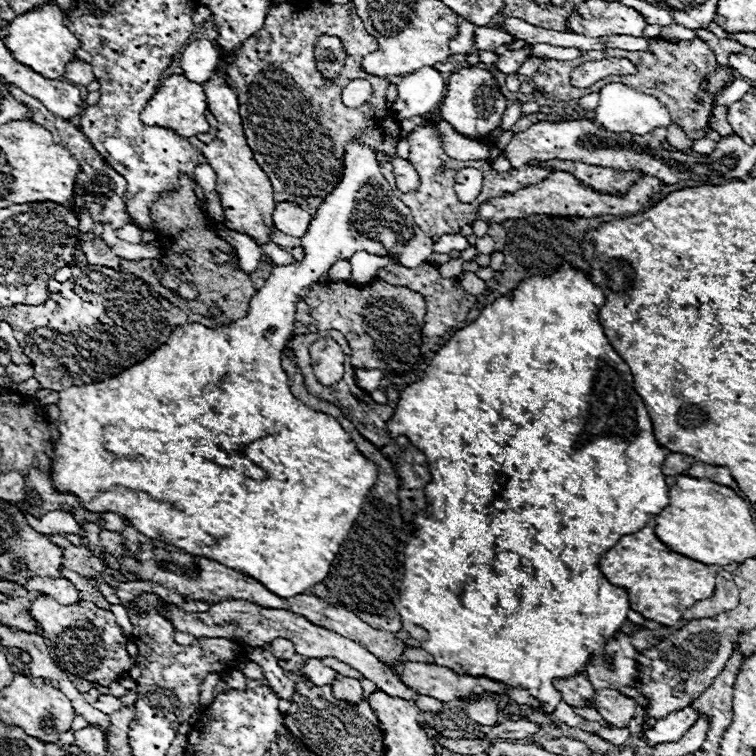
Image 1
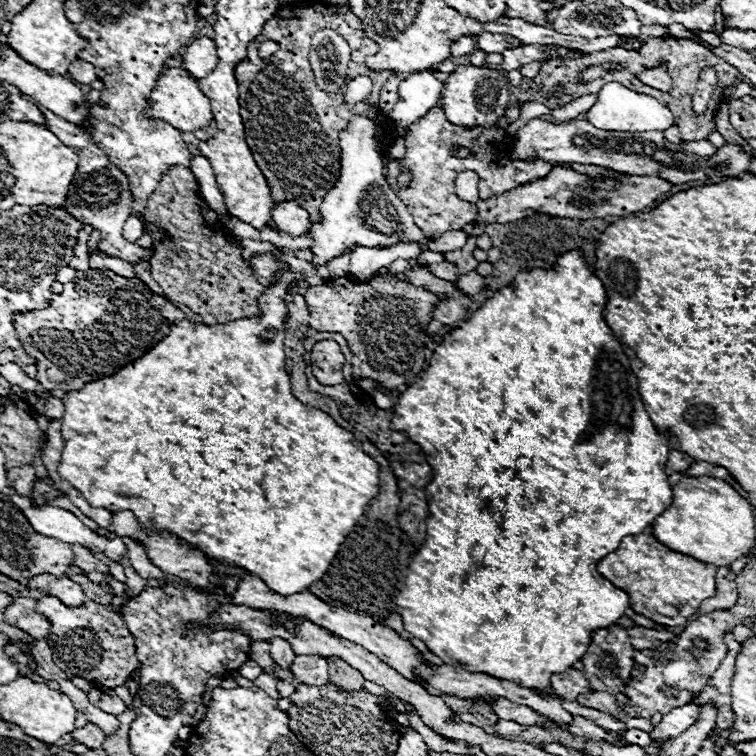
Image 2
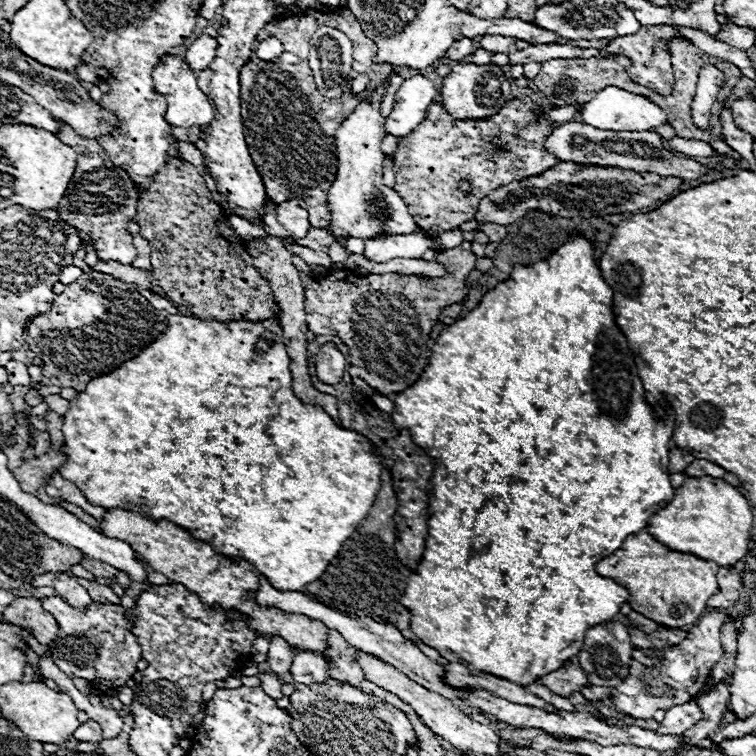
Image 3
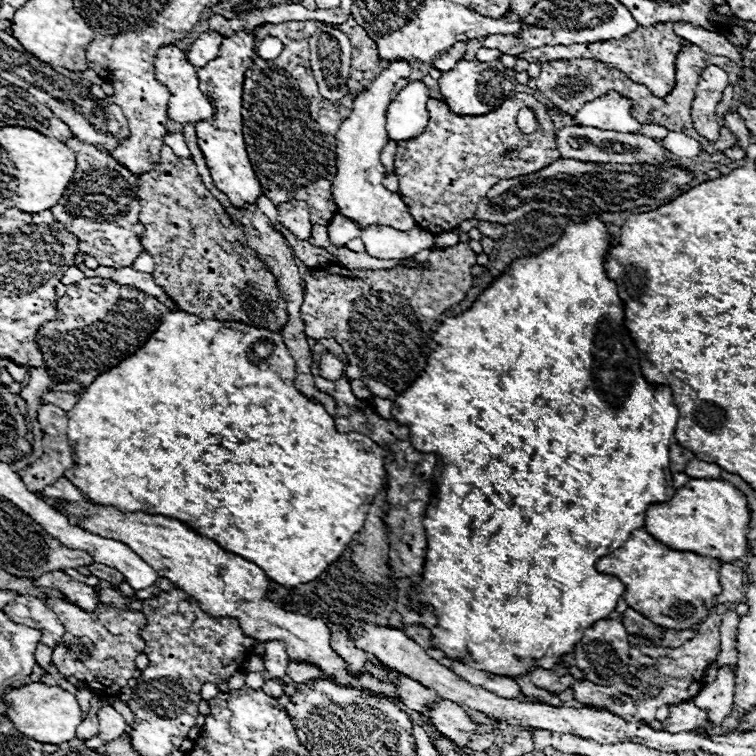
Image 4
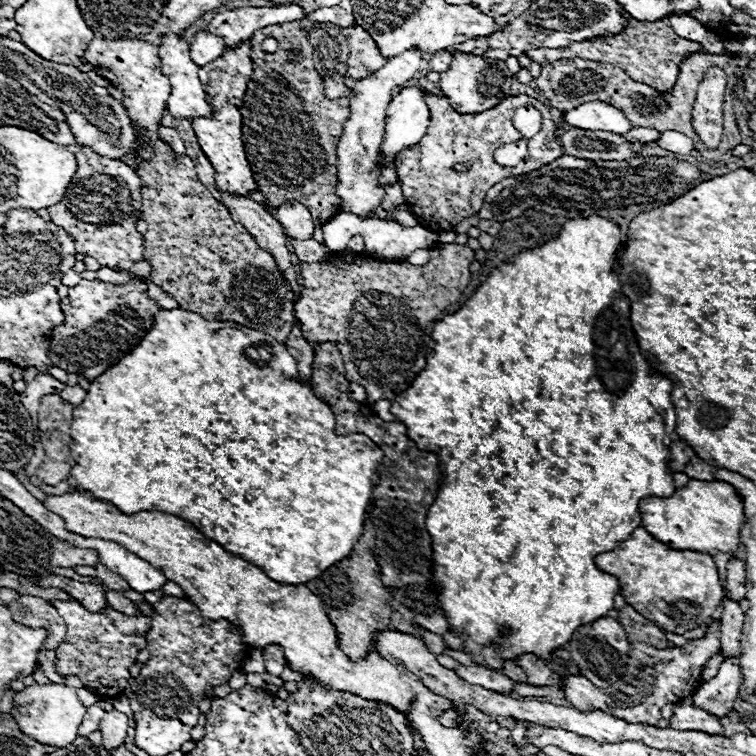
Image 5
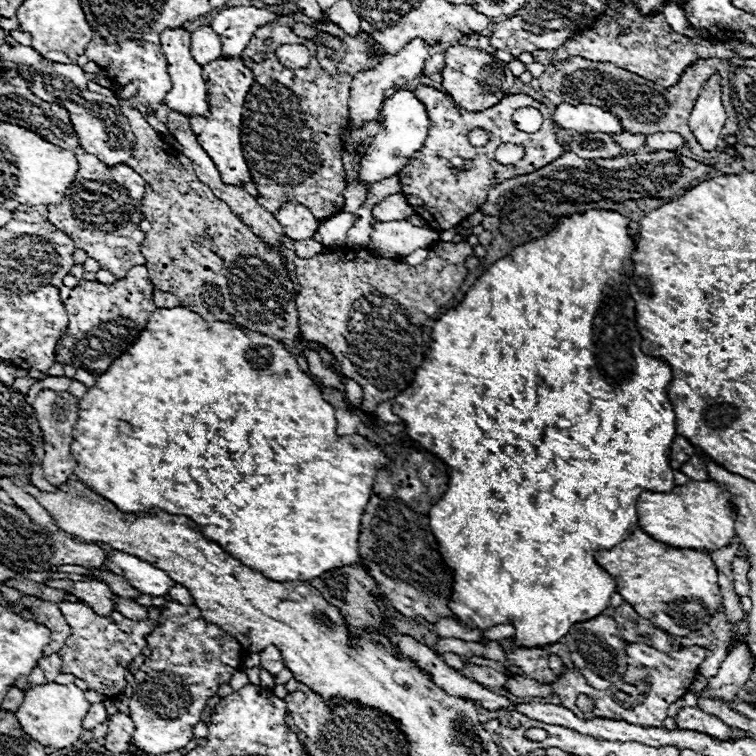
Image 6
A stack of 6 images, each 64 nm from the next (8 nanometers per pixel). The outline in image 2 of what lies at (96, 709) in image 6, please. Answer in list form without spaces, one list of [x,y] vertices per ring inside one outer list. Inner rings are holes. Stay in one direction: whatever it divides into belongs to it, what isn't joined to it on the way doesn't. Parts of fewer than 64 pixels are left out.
[[[86,724],[84,728],[76,728],[72,732],[72,736],[78,744],[88,746],[90,750],[100,750],[104,744],[104,738],[106,738],[106,734],[96,724]]]

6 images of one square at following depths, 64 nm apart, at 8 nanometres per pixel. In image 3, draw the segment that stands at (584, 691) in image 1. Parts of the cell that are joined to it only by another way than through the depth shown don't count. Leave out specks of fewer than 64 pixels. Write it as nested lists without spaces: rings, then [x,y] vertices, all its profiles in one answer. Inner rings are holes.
[[[574,664],[562,668],[562,670],[556,670],[552,674],[546,674],[538,682],[544,684],[546,688],[550,688],[554,694],[564,696],[564,698],[572,696],[574,692],[580,692],[584,686],[590,686],[584,670],[580,670],[580,666],[574,666]]]

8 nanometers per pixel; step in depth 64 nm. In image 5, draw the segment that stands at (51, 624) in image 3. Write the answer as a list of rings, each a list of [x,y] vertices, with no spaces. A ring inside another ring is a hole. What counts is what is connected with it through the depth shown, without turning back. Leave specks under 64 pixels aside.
[[[20,596],[8,604],[8,610],[12,612],[12,618],[20,624],[32,628],[46,628],[48,638],[44,640],[44,646],[48,650],[56,650],[60,642],[64,642],[66,624],[50,602],[38,596]]]

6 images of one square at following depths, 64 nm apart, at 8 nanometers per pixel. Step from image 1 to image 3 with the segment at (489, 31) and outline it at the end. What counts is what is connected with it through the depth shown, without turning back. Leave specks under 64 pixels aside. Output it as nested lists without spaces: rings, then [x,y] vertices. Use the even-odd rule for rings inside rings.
[[[484,36],[480,38],[480,48],[488,50],[488,52],[516,52],[516,50],[524,50],[524,46],[530,46],[524,40],[518,38],[500,38],[500,36]]]

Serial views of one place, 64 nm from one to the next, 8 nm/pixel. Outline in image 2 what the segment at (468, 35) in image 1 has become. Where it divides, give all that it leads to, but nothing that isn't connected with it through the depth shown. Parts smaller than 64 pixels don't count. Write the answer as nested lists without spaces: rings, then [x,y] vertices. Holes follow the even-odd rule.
[[[460,36],[456,42],[452,42],[452,48],[450,48],[450,54],[452,56],[466,56],[466,54],[472,54],[476,50],[476,42],[472,36]]]

